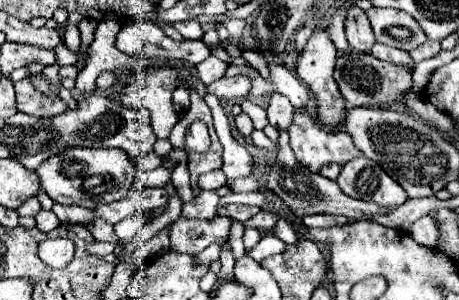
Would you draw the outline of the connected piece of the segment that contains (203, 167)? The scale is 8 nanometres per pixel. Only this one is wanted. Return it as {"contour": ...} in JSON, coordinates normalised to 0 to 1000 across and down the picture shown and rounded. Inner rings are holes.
{"contour":[[[466,430],[458,437],[458,463],[462,463],[462,483],[458,483],[458,497],[449,510],[414,510],[414,523],[410,523],[414,617],[418,617],[418,643],[423,650],[440,643],[440,630],[431,623],[436,583],[471,570],[484,550],[484,483],[479,483],[475,450],[471,450]]]}

